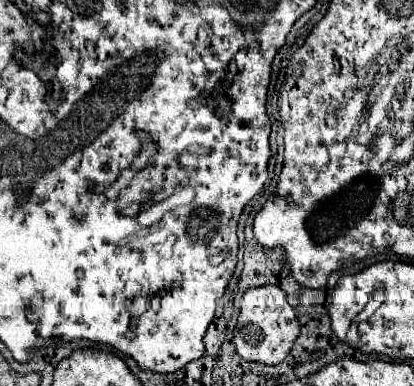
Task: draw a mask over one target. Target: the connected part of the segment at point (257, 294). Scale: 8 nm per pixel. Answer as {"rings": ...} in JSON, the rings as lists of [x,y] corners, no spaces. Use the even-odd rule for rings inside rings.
{"rings":[[[263,285],[245,291],[241,299],[241,313],[237,319],[237,327],[233,331],[233,341],[237,353],[247,361],[259,361],[265,365],[281,363],[295,343],[299,335],[299,321],[295,317],[293,307],[287,303],[287,295],[281,287]]]}

